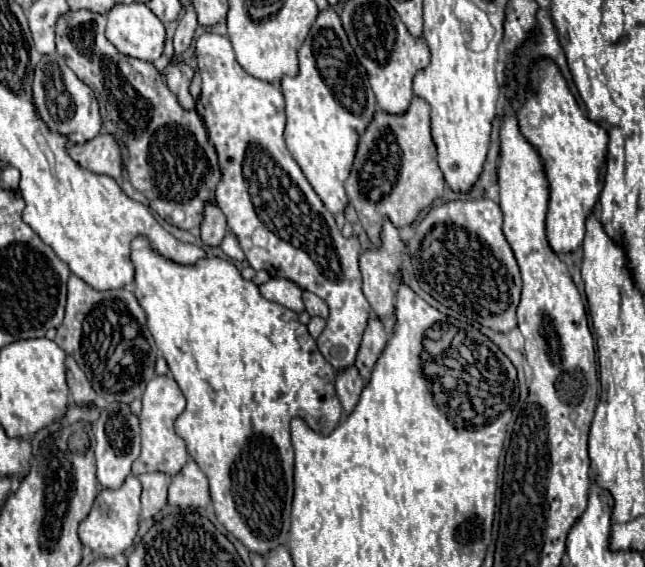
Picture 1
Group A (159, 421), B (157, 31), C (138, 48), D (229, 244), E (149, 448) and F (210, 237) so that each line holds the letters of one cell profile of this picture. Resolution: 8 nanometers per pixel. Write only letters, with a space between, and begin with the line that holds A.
A E
B C
D
F

